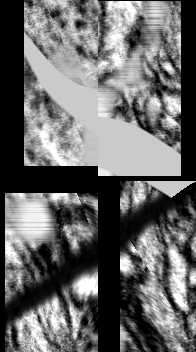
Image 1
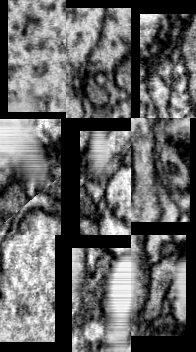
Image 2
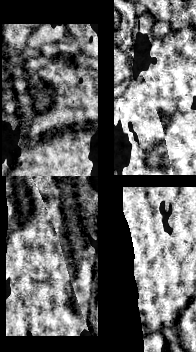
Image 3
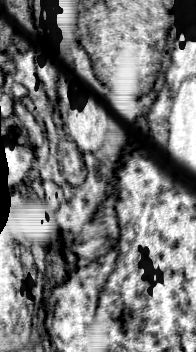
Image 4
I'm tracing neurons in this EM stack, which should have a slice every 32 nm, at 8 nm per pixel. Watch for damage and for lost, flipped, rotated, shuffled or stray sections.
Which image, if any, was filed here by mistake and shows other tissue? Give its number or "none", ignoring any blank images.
3

